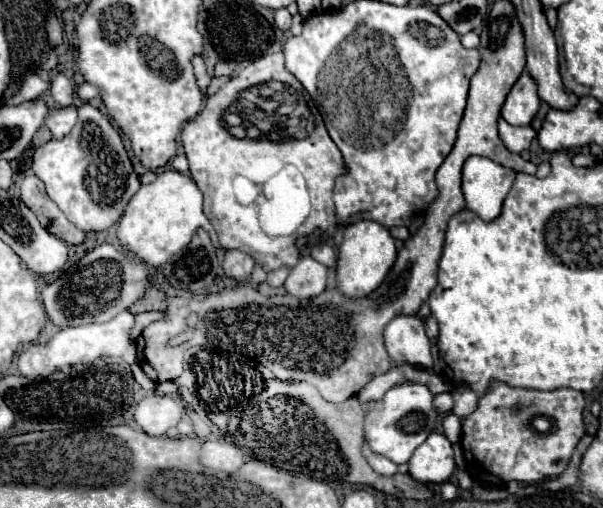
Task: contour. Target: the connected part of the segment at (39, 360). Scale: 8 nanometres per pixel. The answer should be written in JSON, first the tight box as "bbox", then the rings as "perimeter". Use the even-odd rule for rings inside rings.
{"bbox":[18,311,138,377],"perimeter":[[[130,311],[118,313],[114,319],[106,323],[88,323],[78,327],[66,327],[58,331],[48,343],[32,343],[18,355],[18,369],[26,377],[46,377],[60,369],[62,365],[78,365],[78,363],[92,363],[98,357],[110,355],[120,357],[129,365],[138,363],[136,341],[130,339],[130,329],[134,327],[134,315]]]}

